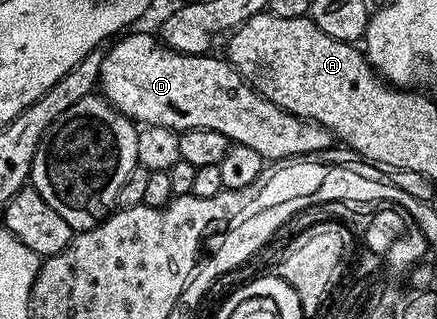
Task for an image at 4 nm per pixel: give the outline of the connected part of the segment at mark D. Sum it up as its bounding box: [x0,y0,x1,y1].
[98,31,334,163]

